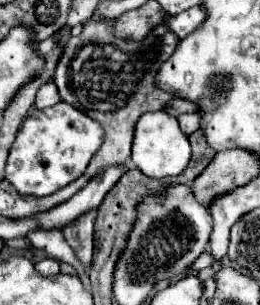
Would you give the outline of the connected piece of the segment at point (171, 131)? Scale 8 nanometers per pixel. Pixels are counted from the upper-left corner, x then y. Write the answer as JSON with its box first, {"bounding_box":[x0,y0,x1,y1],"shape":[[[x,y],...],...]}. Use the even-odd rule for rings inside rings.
{"bounding_box":[132,110,190,180],"shape":[[[164,110],[142,114],[142,118],[136,124],[136,134],[132,142],[132,162],[146,176],[158,178],[158,180],[182,174],[190,162],[190,142],[188,142],[188,136],[182,134],[178,120],[166,114]]]}

